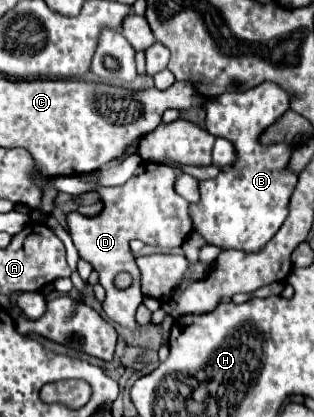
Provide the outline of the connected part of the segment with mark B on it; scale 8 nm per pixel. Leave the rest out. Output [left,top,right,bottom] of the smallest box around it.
[190,82,298,254]

